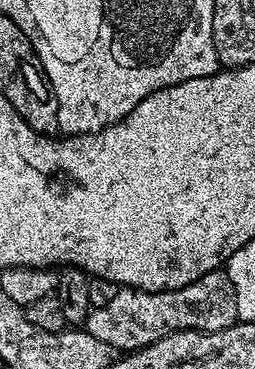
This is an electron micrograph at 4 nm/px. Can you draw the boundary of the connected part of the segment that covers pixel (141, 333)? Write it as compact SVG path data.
M220 269L205 273L205 277L197 277L193 285L172 291L138 291L135 287L116 290L113 301L92 307L85 330L116 352L126 353L147 347L174 331L220 331L231 327L238 319L233 285L226 270Z

